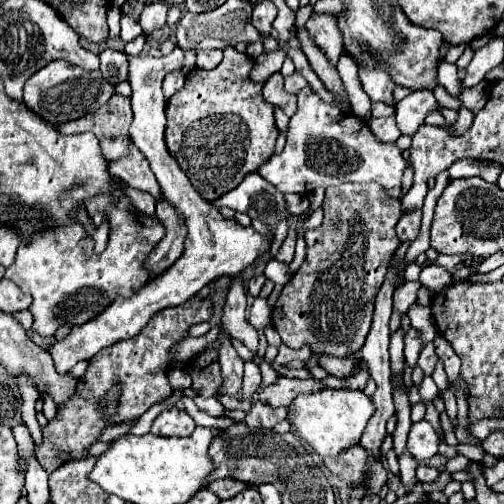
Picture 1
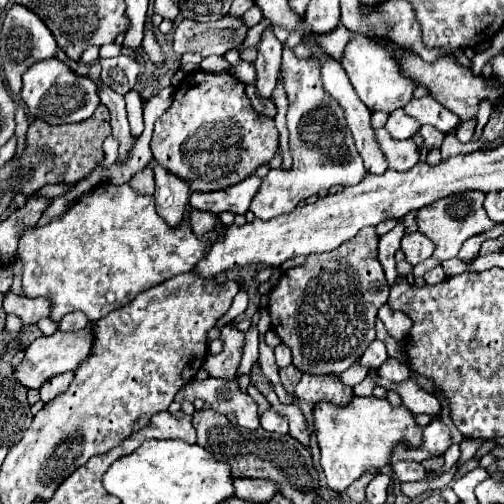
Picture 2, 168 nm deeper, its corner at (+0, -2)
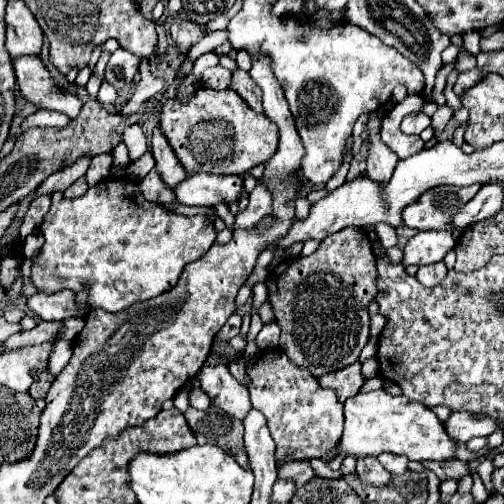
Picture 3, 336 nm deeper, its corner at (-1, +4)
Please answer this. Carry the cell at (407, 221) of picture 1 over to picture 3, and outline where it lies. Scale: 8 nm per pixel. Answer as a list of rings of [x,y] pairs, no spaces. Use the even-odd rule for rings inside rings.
[[[440,230],[440,232],[418,232],[408,240],[404,246],[404,266],[412,264],[432,264],[440,262],[448,250],[452,250],[456,244],[452,232]]]

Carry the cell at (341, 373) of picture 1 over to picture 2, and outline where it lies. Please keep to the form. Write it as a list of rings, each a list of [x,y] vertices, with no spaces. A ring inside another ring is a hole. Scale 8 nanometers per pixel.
[[[375,340],[375,342],[369,344],[369,348],[365,350],[365,354],[361,356],[359,364],[365,364],[365,366],[369,366],[371,370],[377,370],[387,358],[389,358],[389,354],[387,354],[385,344],[383,344],[381,340]]]

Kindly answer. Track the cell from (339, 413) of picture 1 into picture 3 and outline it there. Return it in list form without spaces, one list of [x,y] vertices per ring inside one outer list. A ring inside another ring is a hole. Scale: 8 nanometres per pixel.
[[[376,390],[376,392],[368,392],[368,394],[358,392],[354,398],[348,398],[344,402],[344,409],[344,434],[338,442],[340,456],[354,456],[356,460],[364,460],[364,458],[378,458],[384,452],[392,452],[392,454],[408,456],[410,460],[418,460],[418,462],[454,458],[456,442],[452,442],[452,438],[448,438],[444,424],[420,402],[412,402],[406,396],[390,396],[386,390]]]

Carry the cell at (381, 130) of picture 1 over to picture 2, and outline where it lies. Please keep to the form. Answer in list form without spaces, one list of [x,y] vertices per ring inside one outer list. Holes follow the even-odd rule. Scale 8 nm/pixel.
[[[399,108],[399,110],[391,112],[385,128],[389,130],[389,134],[391,134],[393,138],[405,140],[405,138],[413,138],[413,136],[419,132],[421,124],[419,124],[417,120],[411,120],[411,116],[407,116],[407,114],[403,112],[403,108]]]

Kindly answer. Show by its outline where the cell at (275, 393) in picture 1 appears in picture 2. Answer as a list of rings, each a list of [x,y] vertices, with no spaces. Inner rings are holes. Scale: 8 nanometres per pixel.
[[[305,374],[299,380],[299,384],[295,386],[295,398],[305,400],[309,404],[317,404],[317,402],[323,402],[323,400],[327,400],[331,404],[347,404],[347,400],[351,400],[351,396],[355,396],[353,388],[345,386],[337,376],[309,376],[309,374]]]

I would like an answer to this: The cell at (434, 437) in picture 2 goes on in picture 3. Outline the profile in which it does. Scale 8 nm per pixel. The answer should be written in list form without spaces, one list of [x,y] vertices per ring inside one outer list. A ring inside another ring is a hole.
[[[454,412],[444,422],[446,434],[456,442],[468,442],[474,436],[490,436],[496,430],[496,422],[492,418],[480,418],[468,412]]]

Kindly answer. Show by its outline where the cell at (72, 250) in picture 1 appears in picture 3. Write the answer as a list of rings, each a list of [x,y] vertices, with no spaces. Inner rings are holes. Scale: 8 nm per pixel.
[[[106,178],[96,186],[88,188],[84,196],[66,200],[62,194],[52,196],[50,212],[46,214],[40,232],[44,236],[44,246],[32,258],[32,282],[38,292],[54,294],[60,290],[88,292],[88,306],[102,308],[108,312],[120,312],[134,302],[150,300],[152,296],[162,294],[168,286],[176,284],[180,270],[186,264],[202,258],[216,242],[214,224],[208,216],[182,216],[162,204],[148,202],[138,182],[130,178]]]

